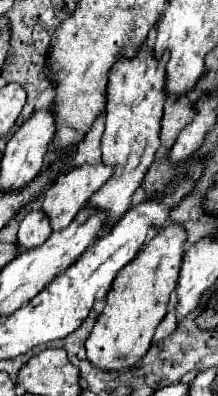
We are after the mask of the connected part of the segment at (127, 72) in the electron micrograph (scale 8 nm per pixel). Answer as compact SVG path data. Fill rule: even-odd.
M140 46L134 58L118 58L108 72L106 88L106 130L102 134L102 162L114 168L110 180L90 198L90 206L108 210L110 220L120 220L130 208L134 190L142 184L142 178L160 148L160 122L166 100L166 62L168 52L156 58L146 46Z

